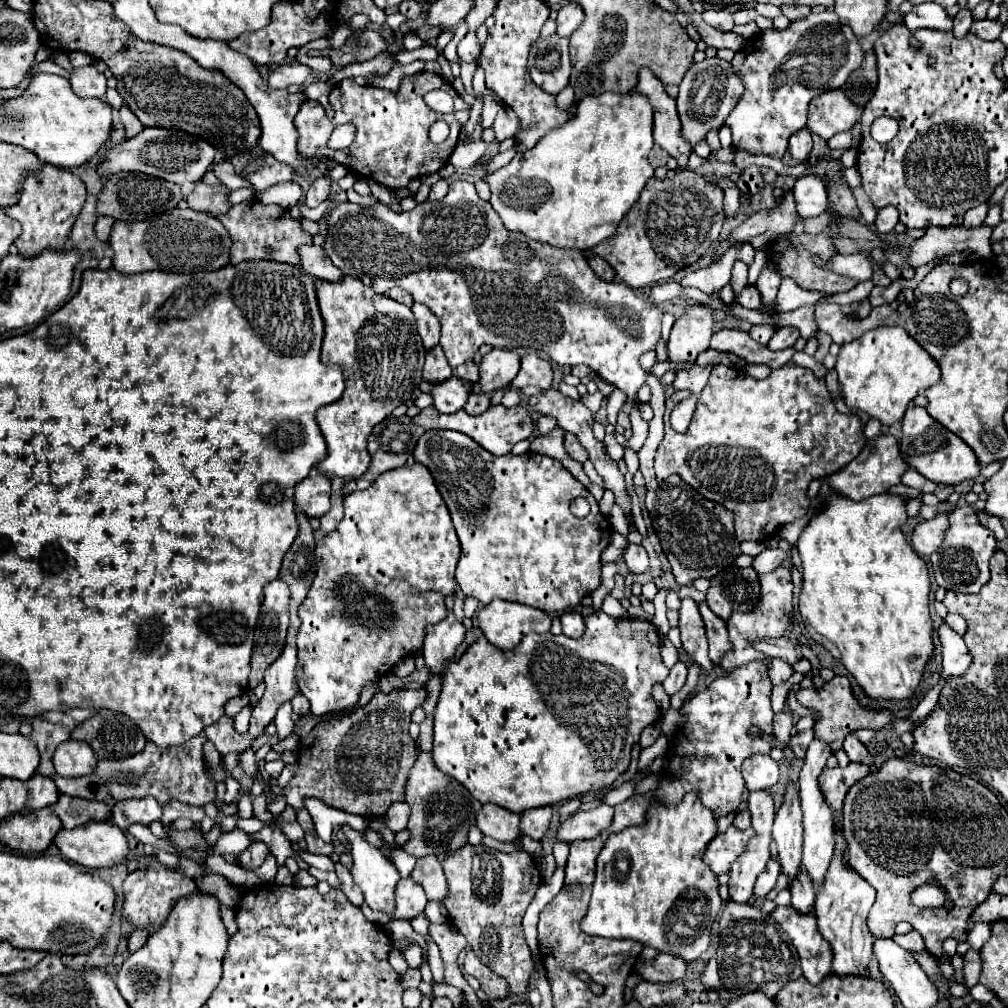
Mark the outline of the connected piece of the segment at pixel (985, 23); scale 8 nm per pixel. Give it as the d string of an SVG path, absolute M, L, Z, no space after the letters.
M975 20L973 24L971 24L971 32L975 34L975 36L983 36L987 42L991 42L991 40L999 40L999 34L1001 34L1001 30L1003 30L1003 24L999 22L999 20Z

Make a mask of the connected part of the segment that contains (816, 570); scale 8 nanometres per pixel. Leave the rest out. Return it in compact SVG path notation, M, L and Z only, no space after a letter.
M831 494L817 516L811 518L797 548L803 560L803 592L799 612L810 637L849 670L871 700L909 700L933 656L933 620L929 614L929 570L905 540L901 526L907 522L905 502L881 494L869 500L849 500Z

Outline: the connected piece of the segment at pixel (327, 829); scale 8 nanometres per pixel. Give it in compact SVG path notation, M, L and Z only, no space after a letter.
M305 798L305 806L307 806L307 810L315 822L317 834L325 842L331 842L331 832L338 826L349 825L360 832L369 827L368 818L329 808L327 804L323 804L317 798Z

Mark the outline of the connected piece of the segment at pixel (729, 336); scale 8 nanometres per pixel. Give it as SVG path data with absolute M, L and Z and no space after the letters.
M723 328L715 332L711 338L711 348L719 352L733 352L749 360L749 364L767 364L769 368L781 368L795 354L795 348L787 348L783 352L771 352L767 346L751 340L747 332L737 332L737 328L733 330Z

